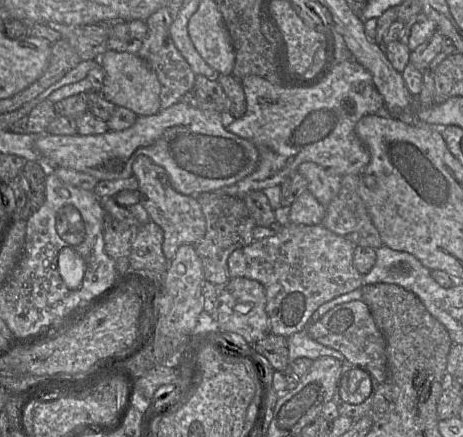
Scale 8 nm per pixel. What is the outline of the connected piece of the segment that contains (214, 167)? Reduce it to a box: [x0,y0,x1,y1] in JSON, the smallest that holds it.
[36,100,259,196]

